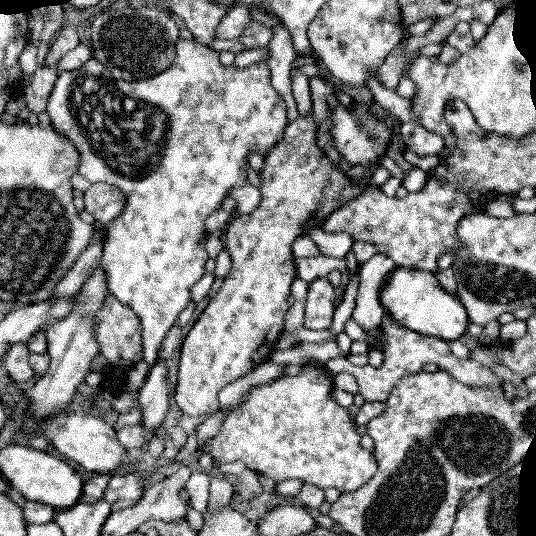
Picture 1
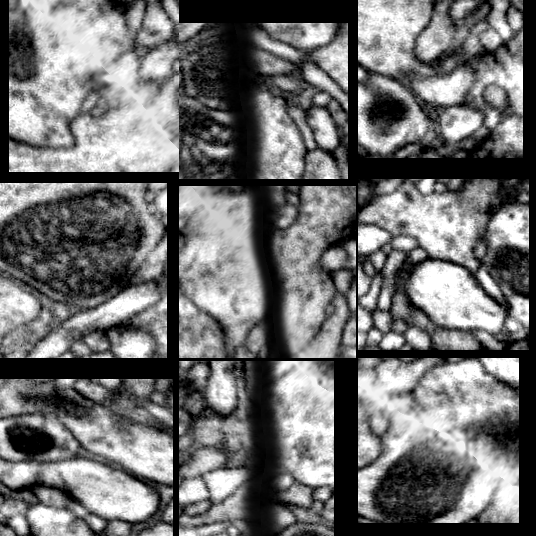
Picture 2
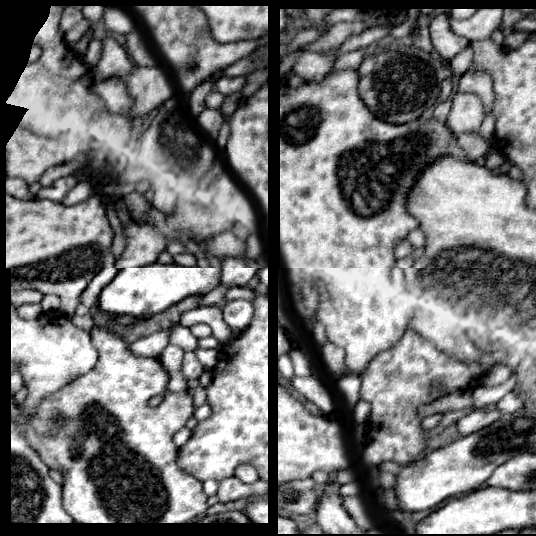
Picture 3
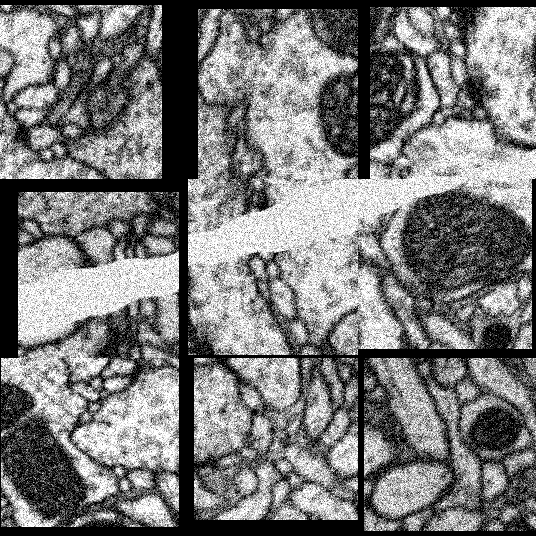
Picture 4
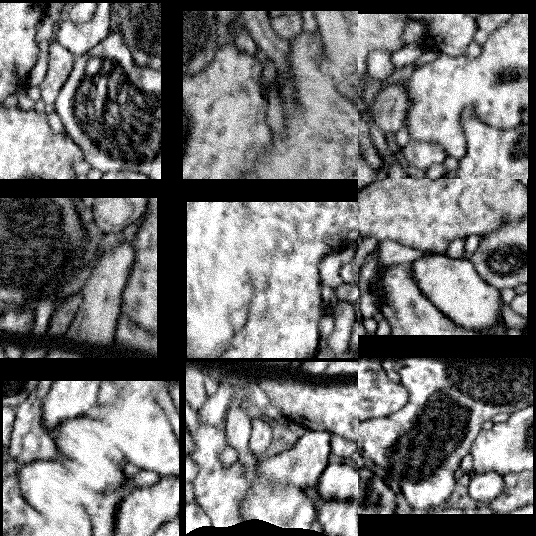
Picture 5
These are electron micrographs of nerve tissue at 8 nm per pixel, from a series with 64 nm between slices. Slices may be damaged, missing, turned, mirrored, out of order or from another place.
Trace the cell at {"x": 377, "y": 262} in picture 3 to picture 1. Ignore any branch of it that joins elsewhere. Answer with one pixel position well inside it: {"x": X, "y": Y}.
{"x": 199, "y": 123}

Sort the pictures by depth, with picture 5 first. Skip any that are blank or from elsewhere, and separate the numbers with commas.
5, 4, 1, 2, 3

